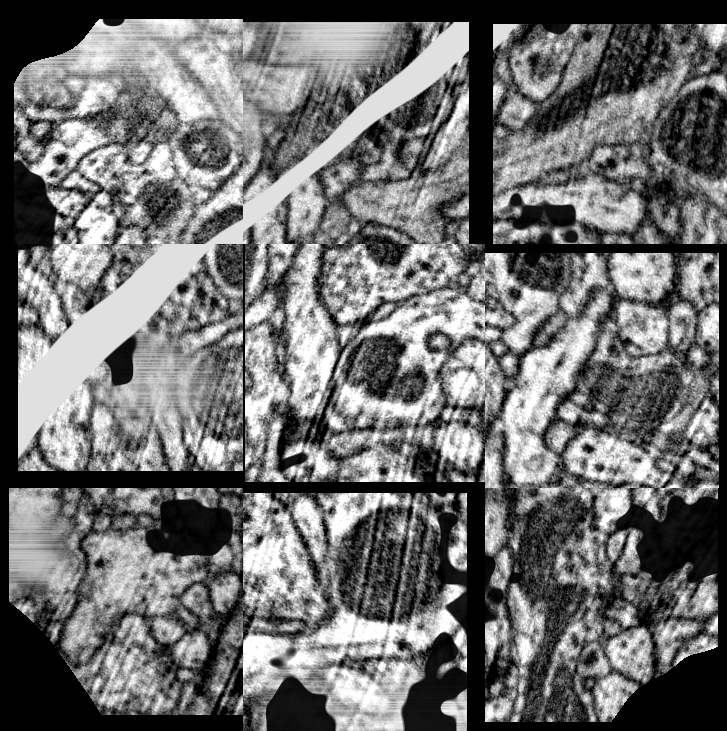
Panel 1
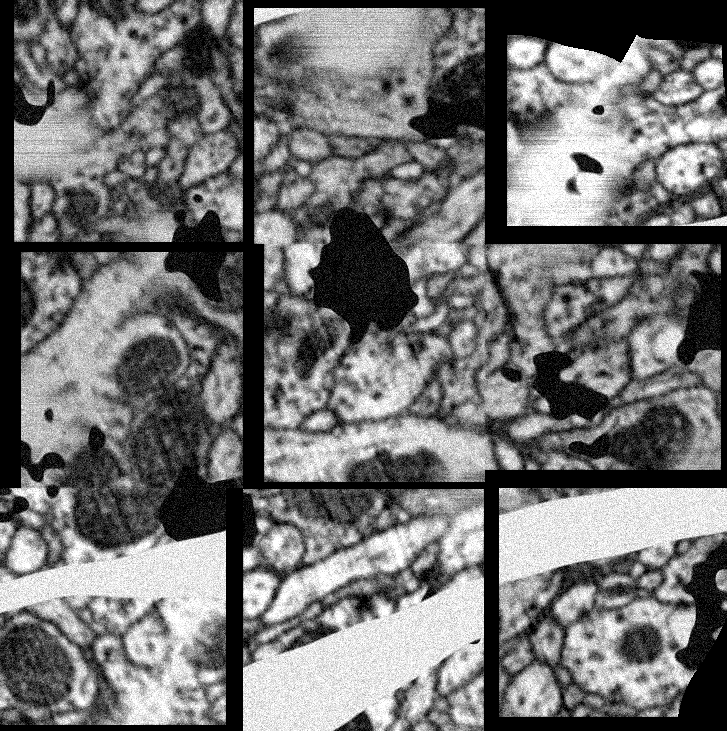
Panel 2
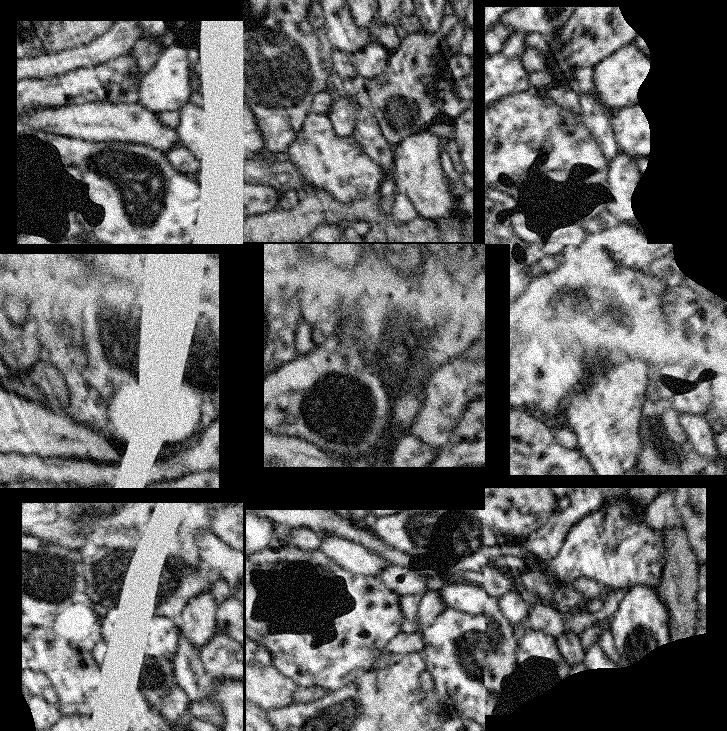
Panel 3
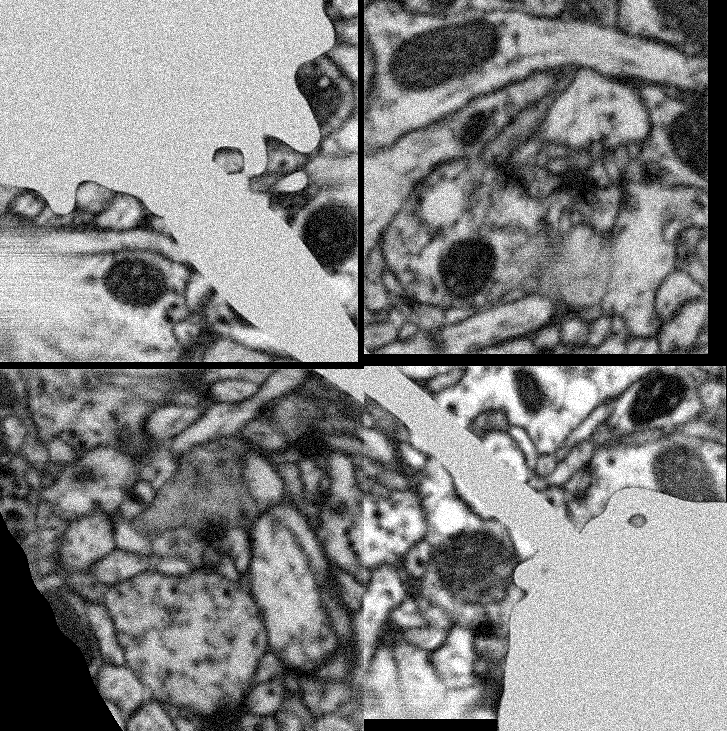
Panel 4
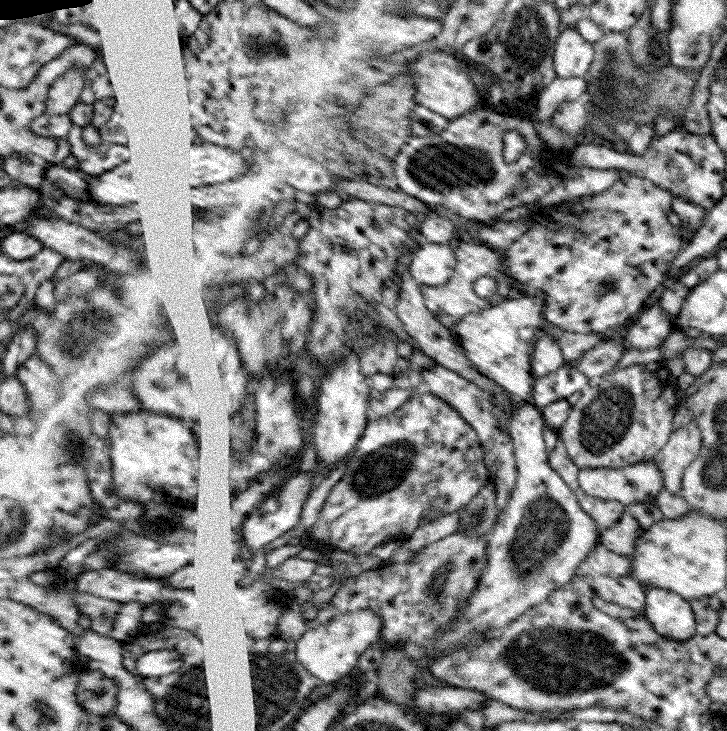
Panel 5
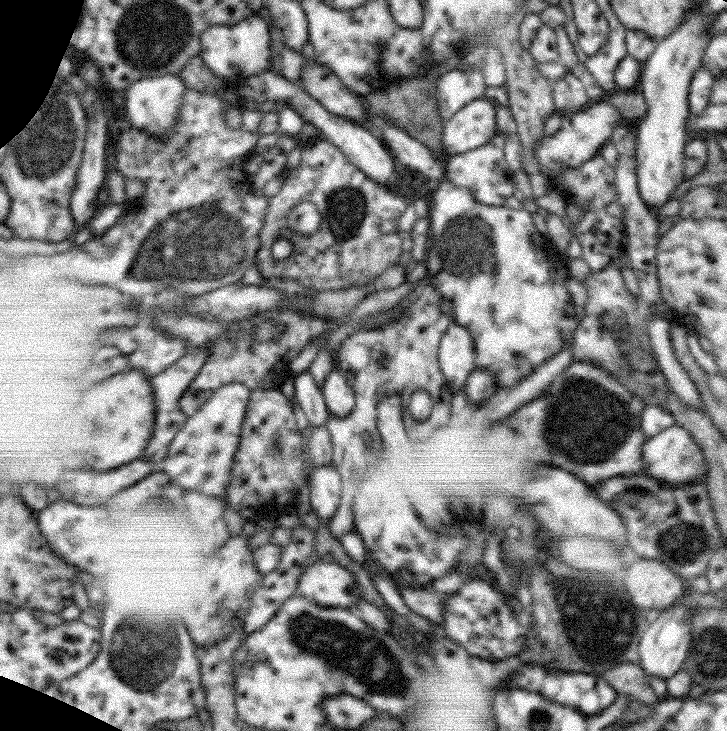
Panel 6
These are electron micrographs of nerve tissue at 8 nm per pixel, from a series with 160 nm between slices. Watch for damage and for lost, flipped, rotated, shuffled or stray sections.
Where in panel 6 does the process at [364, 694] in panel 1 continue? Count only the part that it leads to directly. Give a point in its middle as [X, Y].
[649, 586]

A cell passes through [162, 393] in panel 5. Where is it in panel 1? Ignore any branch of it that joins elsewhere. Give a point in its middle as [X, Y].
[645, 269]

